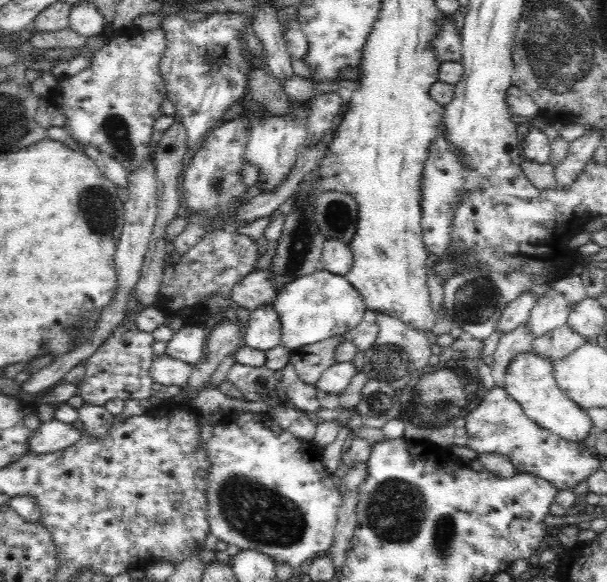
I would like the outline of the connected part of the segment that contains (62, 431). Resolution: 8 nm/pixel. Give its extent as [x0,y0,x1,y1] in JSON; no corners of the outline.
[25,419,82,454]

